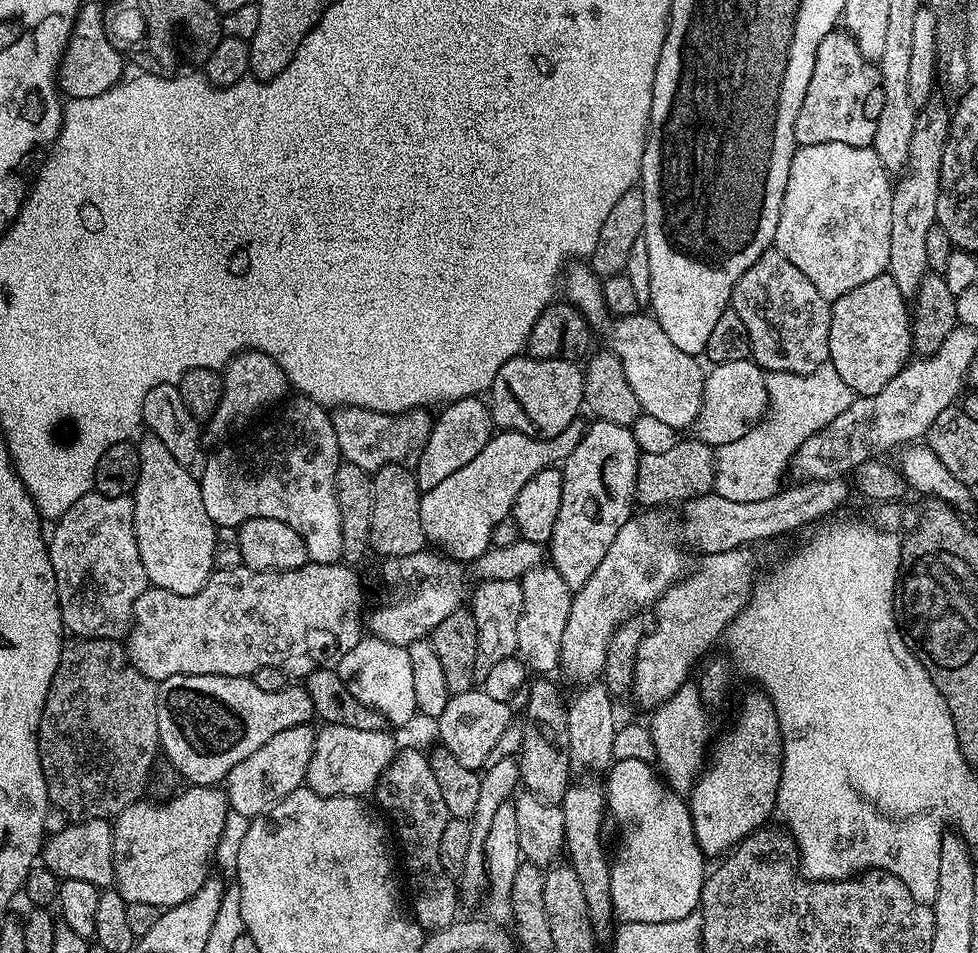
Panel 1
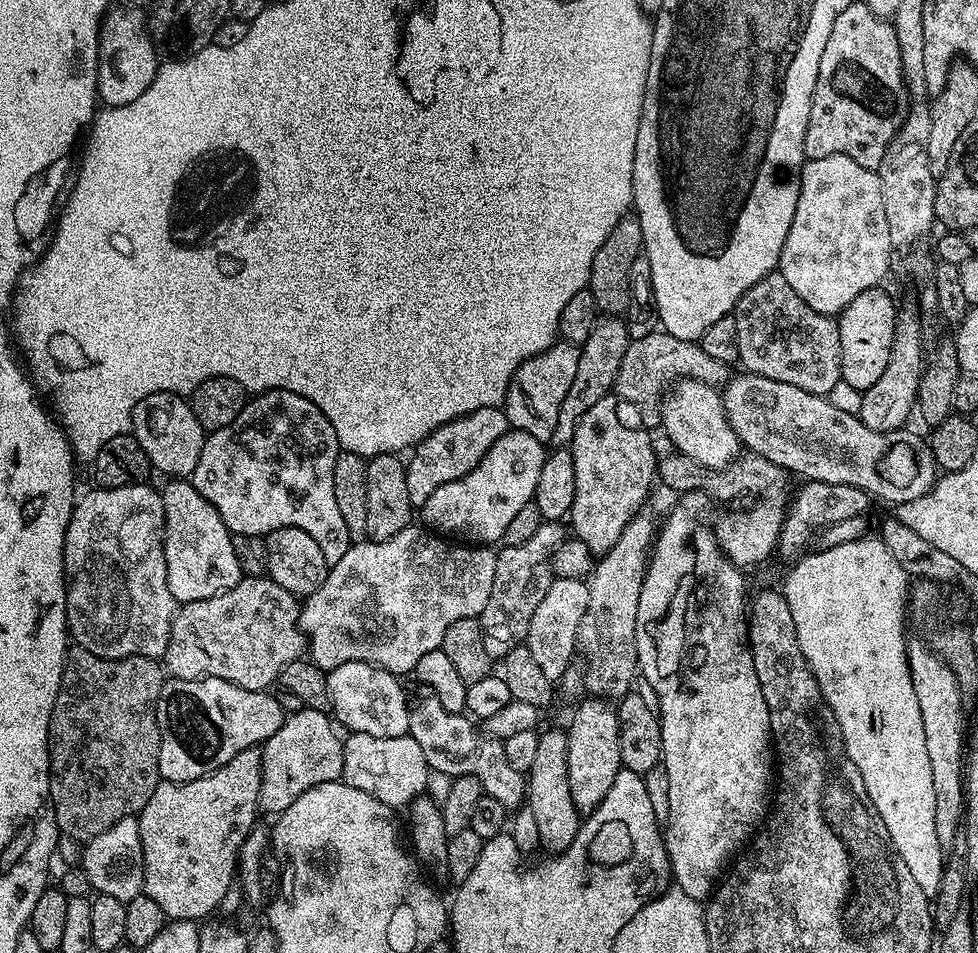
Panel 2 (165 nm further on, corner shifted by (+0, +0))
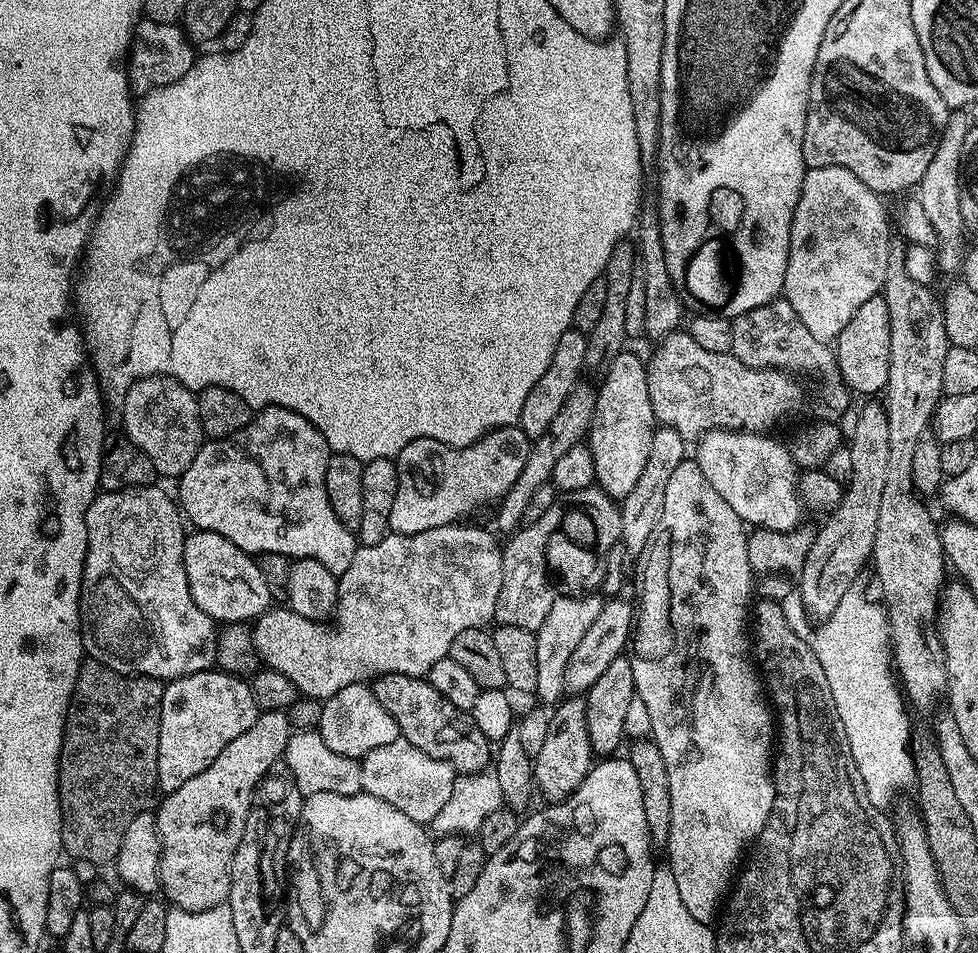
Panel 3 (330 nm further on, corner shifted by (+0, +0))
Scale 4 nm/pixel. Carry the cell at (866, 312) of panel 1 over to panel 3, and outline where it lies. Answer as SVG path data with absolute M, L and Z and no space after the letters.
M883 295L870 298L870 302L862 302L854 313L854 318L846 322L846 330L834 341L836 365L840 368L840 377L853 393L872 398L883 393L888 387L890 378L890 310L886 306Z

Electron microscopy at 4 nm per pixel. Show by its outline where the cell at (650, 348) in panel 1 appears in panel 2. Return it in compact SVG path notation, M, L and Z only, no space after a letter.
M677 380L671 385L670 391L665 395L660 409L660 424L673 444L675 451L681 456L698 462L704 468L722 469L731 464L737 456L741 455L742 445L740 439L734 434L730 422L724 413L724 402L721 393L713 385L703 384L697 380Z

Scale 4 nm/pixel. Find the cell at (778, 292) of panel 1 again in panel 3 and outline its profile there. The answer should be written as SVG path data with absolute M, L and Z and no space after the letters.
M777 298L744 312L732 320L734 346L732 355L751 368L777 368L791 372L797 378L804 376L821 376L824 381L816 388L817 417L829 421L839 421L839 416L847 410L854 399L844 379L840 377L840 368L836 365L836 354L833 345L826 340L814 338L810 330L802 323L802 318L794 314L794 306L783 298Z

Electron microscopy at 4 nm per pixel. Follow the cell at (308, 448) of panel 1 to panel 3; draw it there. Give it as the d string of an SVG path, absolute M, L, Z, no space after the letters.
M262 408L253 415L249 424L242 426L242 430L238 430L229 436L224 436L220 440L209 439L200 445L194 462L190 462L188 469L178 478L178 484L180 484L178 504L186 517L187 523L193 529L222 534L222 538L230 538L230 542L234 542L234 546L238 546L243 552L249 554L259 554L261 552L282 554L297 560L314 558L318 562L322 562L322 566L326 566L326 570L330 570L330 574L334 574L338 578L346 570L350 570L350 566L354 562L358 540L354 535L353 529L347 528L338 518L338 514L334 514L334 510L330 510L330 498L326 498L326 466L333 454L332 449L329 448L326 442L326 438L322 438L322 434L318 429L302 414L285 408Z

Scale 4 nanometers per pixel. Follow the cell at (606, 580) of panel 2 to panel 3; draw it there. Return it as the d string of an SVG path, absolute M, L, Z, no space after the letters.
M657 427L654 434L654 442L650 442L650 458L646 458L646 467L642 470L641 477L638 478L634 490L626 494L626 498L620 504L622 514L622 534L620 535L623 547L629 553L643 553L648 546L648 539L654 534L658 526L658 518L662 518L662 502L666 502L666 486L670 483L670 477L674 475L674 470L686 458L686 442L678 430Z

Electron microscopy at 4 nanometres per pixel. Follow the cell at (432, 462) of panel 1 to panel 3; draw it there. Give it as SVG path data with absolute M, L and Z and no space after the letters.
M519 426L495 428L478 442L461 448L438 442L434 438L418 438L410 442L394 458L398 470L398 494L394 494L394 507L390 509L389 529L397 536L422 534L422 530L434 530L438 526L467 521L471 512L487 504L495 505L508 493L510 486L514 486L518 474L522 474L522 466L526 466L526 454L530 454L532 445L533 441Z

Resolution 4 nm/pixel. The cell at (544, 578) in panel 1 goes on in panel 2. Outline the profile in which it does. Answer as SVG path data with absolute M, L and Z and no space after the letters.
M556 578L553 579L550 590L546 590L546 595L542 598L542 603L538 605L538 610L534 610L534 618L530 618L530 630L528 631L526 646L530 650L530 654L534 654L534 659L538 661L538 667L545 672L546 678L550 678L553 682L563 681L566 670L574 663L574 657L578 652L576 646L578 625L582 623L582 614L586 614L586 601L588 599L590 599L590 594L585 581Z

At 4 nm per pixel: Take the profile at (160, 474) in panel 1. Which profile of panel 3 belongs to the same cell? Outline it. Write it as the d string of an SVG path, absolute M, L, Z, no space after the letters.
M189 531L184 538L184 565L190 594L198 602L198 610L206 610L211 620L225 625L244 624L273 607L274 593L266 586L259 563L222 534Z

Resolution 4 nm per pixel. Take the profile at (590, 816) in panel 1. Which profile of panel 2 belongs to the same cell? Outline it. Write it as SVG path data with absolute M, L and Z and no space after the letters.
M584 698L572 712L572 721L566 724L568 734L568 773L570 774L570 798L581 814L595 810L610 794L610 786L622 770L620 762L620 723L616 708L603 698Z

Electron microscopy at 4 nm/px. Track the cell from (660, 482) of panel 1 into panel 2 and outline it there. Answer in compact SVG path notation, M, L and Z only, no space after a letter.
M745 451L736 457L725 468L704 468L698 462L679 454L661 455L658 460L658 480L668 488L673 488L676 494L686 492L703 492L705 496L716 500L736 500L739 496L756 496L752 498L768 498L780 494L784 488L786 473L784 469L774 466L762 454Z

